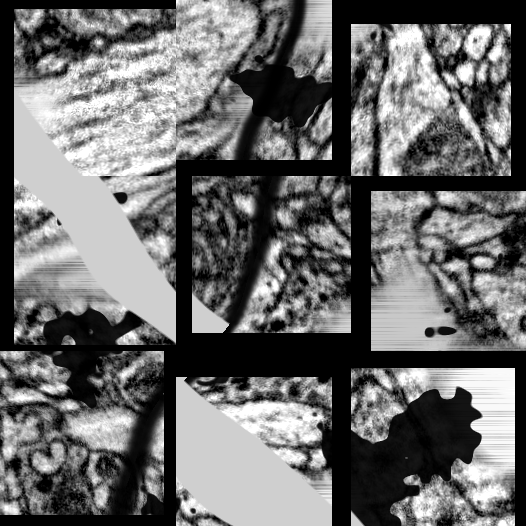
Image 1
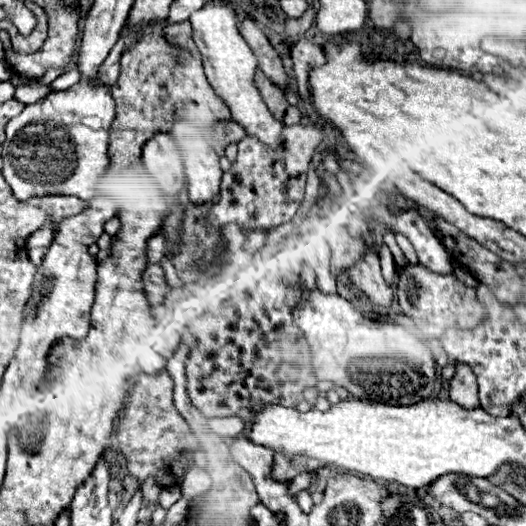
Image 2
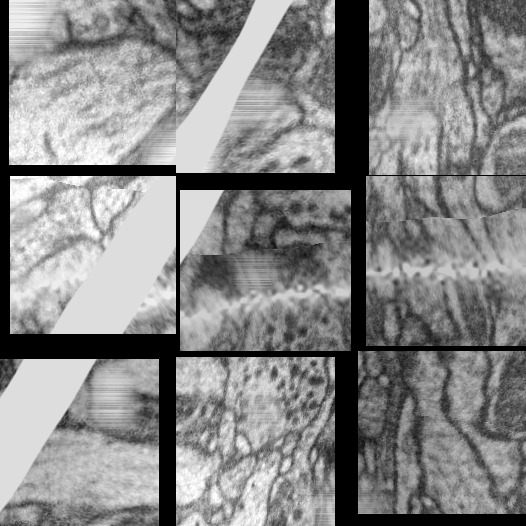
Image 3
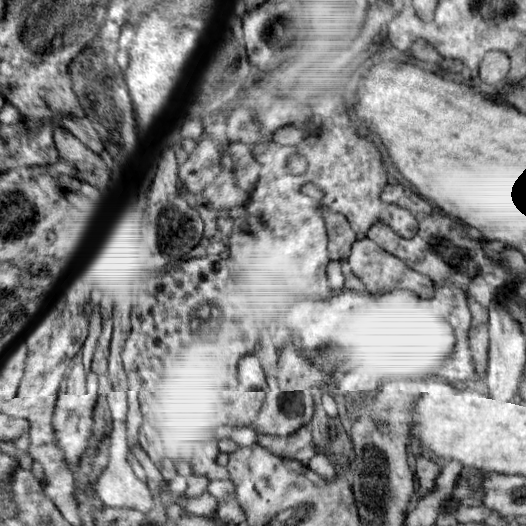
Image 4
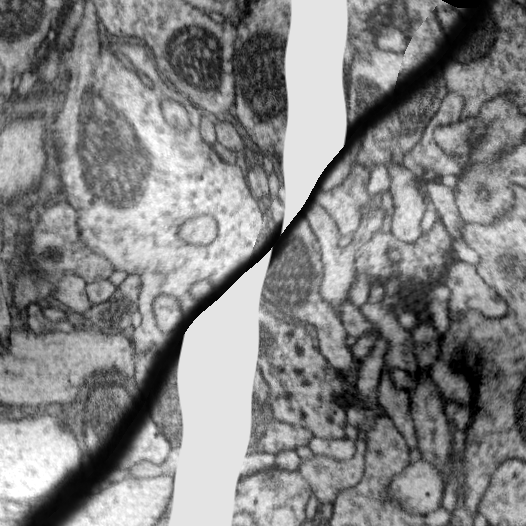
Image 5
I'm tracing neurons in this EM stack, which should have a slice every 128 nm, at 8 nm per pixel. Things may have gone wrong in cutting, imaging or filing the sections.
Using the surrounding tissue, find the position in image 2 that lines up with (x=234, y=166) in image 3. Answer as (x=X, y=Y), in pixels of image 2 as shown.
(x=299, y=167)

